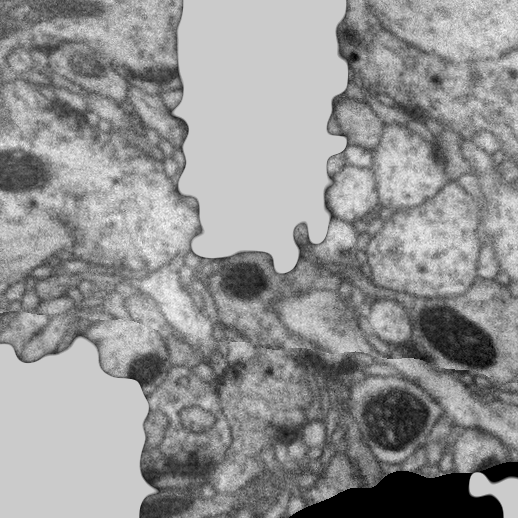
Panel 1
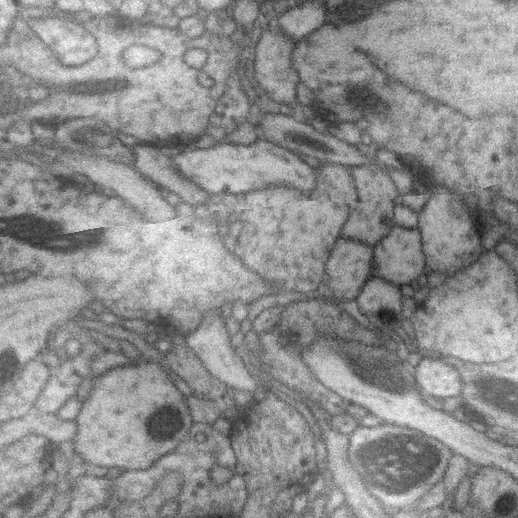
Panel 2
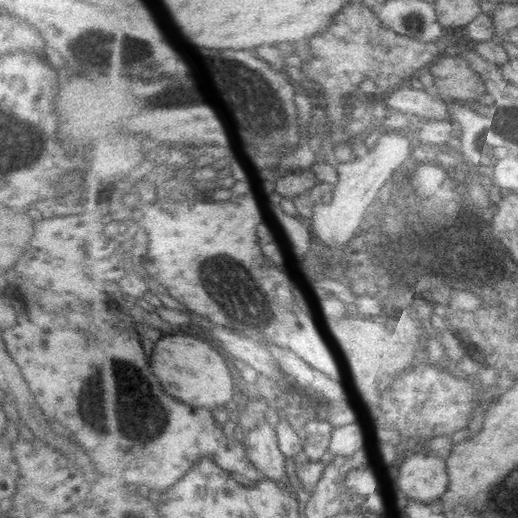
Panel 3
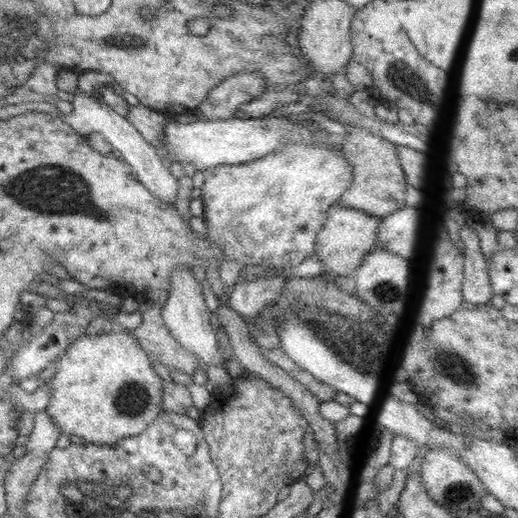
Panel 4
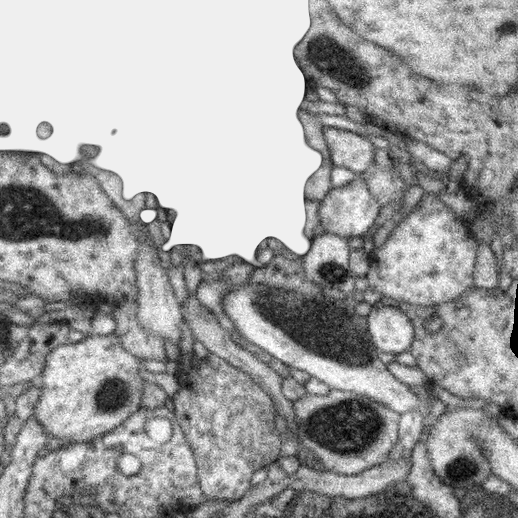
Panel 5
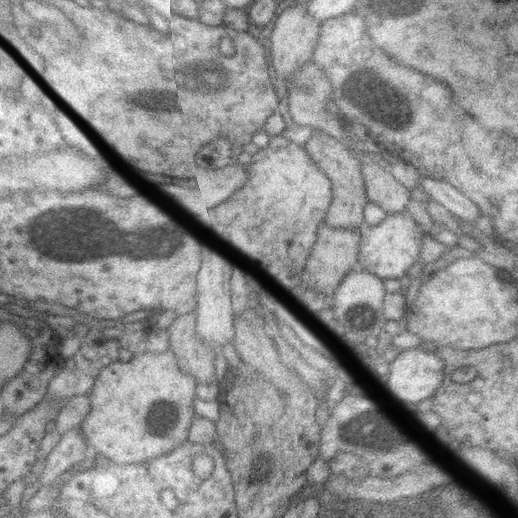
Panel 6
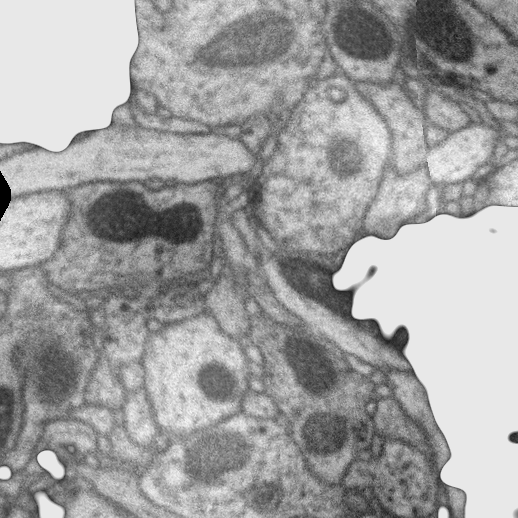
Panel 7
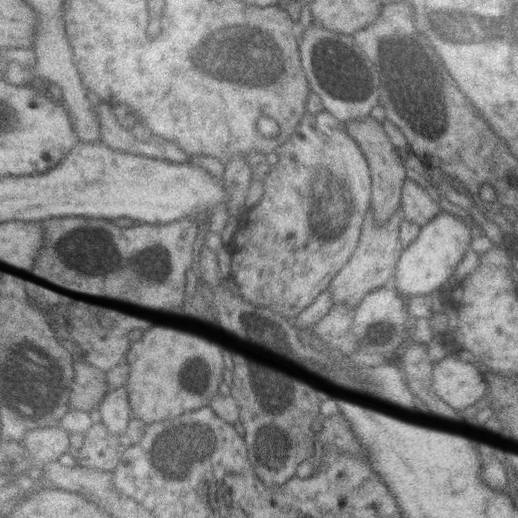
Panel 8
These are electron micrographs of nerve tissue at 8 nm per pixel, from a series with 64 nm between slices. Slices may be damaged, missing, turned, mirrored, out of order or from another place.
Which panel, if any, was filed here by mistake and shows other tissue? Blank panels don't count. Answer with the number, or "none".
3

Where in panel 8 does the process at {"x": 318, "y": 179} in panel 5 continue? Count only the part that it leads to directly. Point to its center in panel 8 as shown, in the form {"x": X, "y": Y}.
{"x": 388, "y": 175}

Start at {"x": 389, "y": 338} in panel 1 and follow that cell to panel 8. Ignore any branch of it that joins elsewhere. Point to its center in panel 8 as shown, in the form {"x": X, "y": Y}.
{"x": 460, "y": 385}

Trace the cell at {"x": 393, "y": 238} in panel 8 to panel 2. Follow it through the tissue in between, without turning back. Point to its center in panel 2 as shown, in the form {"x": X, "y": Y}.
{"x": 352, "y": 264}

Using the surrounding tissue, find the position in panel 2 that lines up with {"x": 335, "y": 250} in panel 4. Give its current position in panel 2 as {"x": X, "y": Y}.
{"x": 342, "y": 276}

